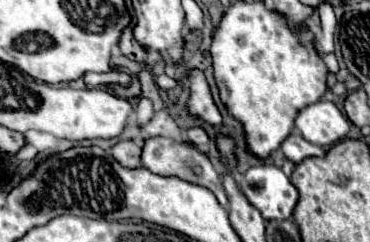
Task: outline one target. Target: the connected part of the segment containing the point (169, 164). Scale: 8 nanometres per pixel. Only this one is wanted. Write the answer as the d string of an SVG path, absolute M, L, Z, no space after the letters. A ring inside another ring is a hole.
M148 137L144 141L144 147L142 147L142 165L146 169L150 169L152 173L172 175L172 177L184 179L188 183L206 187L206 189L210 189L218 197L218 201L220 201L220 205L224 209L230 209L230 201L226 197L226 191L224 191L220 173L214 169L212 161L204 153L200 153L194 145L190 145L190 143L178 143L178 141L170 139L170 137Z

